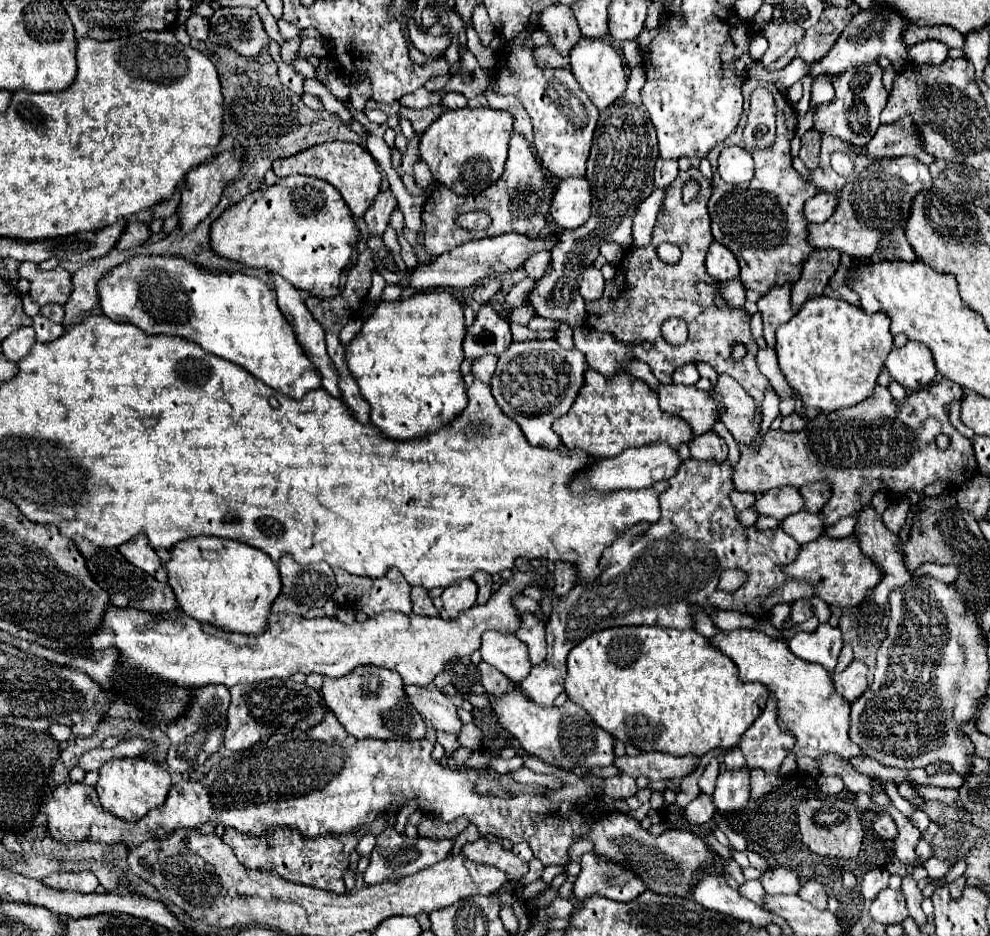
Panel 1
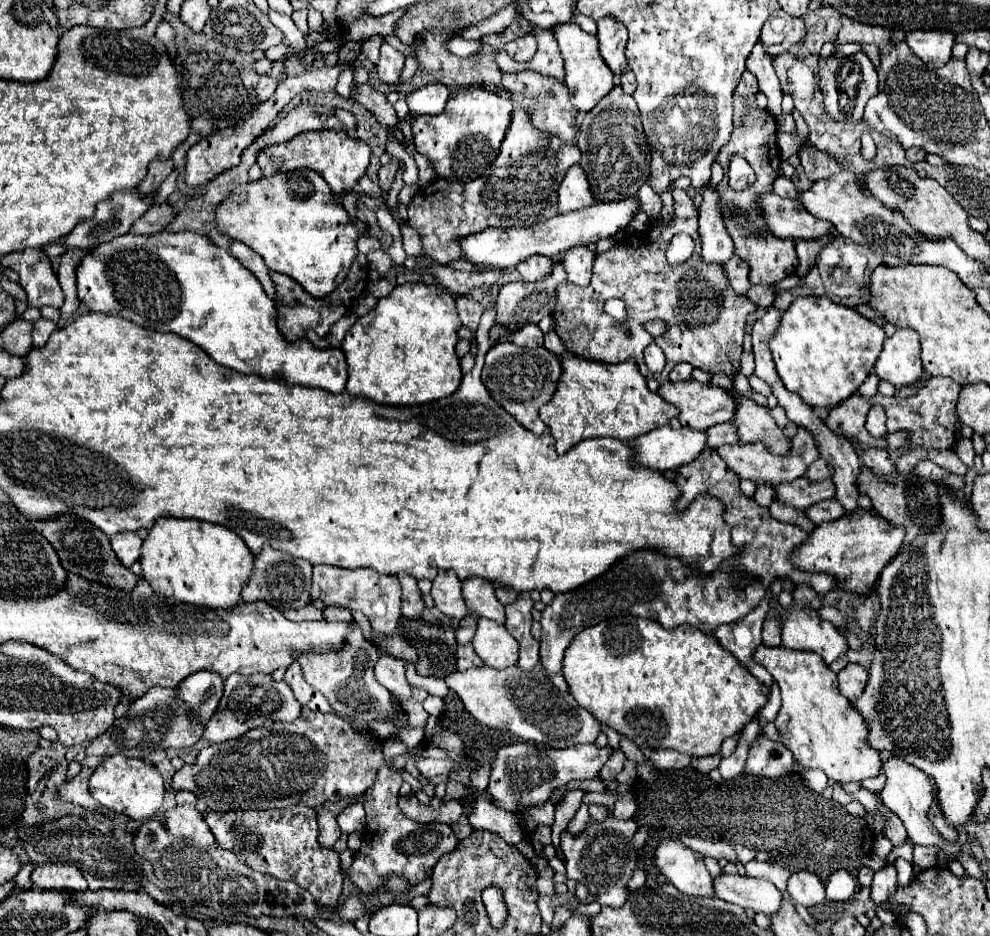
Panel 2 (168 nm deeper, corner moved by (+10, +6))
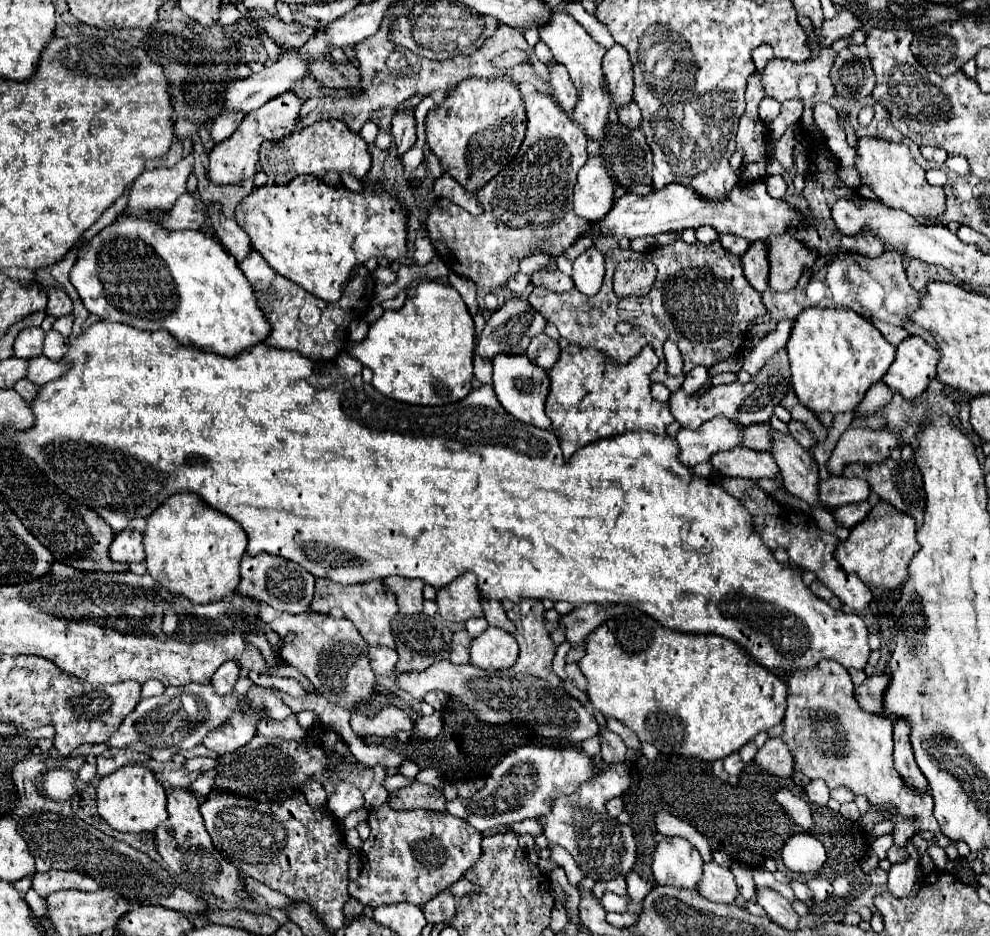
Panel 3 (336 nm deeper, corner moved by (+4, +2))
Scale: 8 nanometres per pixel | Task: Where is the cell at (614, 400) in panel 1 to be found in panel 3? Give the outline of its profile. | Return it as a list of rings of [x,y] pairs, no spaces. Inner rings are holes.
[[[568,345],[550,373],[550,395],[546,399],[546,415],[552,419],[552,429],[560,439],[564,457],[576,449],[624,431],[648,431],[666,435],[666,427],[674,421],[668,403],[652,399],[650,373],[658,365],[654,349],[646,347],[626,365],[610,361],[596,349]]]

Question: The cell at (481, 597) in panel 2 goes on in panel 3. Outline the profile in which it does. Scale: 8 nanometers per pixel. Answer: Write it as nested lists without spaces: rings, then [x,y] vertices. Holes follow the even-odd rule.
[[[480,599],[480,601],[482,601],[482,609],[484,609],[484,619],[488,621],[488,625],[508,629],[510,633],[514,633],[514,625],[506,617],[506,611],[500,601],[492,601],[492,599]]]

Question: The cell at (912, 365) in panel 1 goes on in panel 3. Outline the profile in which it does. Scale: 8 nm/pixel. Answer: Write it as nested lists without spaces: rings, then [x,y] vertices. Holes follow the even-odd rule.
[[[910,335],[908,339],[904,339],[898,347],[896,347],[896,359],[890,365],[890,369],[886,371],[886,375],[882,377],[882,381],[896,393],[900,393],[904,399],[914,399],[920,393],[926,391],[928,383],[936,377],[936,361],[938,361],[938,351],[926,343],[922,337],[918,335]]]

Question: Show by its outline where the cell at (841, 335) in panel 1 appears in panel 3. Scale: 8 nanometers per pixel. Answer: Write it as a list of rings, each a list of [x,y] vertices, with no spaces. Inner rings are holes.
[[[808,307],[794,319],[786,351],[798,401],[816,413],[830,411],[836,415],[858,407],[870,385],[888,371],[896,347],[854,311]]]

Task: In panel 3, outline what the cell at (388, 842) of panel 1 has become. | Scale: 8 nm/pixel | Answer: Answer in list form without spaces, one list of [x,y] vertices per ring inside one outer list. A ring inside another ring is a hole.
[[[384,803],[370,811],[368,825],[370,837],[362,845],[362,871],[360,877],[350,883],[348,891],[372,909],[400,901],[424,905],[450,883],[458,881],[480,857],[482,833],[450,813],[426,813],[420,809],[394,811]],[[422,855],[428,855],[428,863]]]

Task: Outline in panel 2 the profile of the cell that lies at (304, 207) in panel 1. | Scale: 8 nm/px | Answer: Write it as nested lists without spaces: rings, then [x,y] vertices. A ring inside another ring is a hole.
[[[310,169],[280,173],[274,177],[262,177],[254,183],[240,185],[230,193],[228,199],[220,203],[220,207],[216,209],[216,221],[218,229],[224,235],[246,243],[264,259],[270,271],[278,271],[292,277],[312,297],[326,297],[344,281],[354,257],[358,255],[356,241],[360,235],[366,233],[366,223],[360,221],[358,225],[356,221],[352,221],[348,211],[338,201],[338,197],[330,191],[328,183]]]

